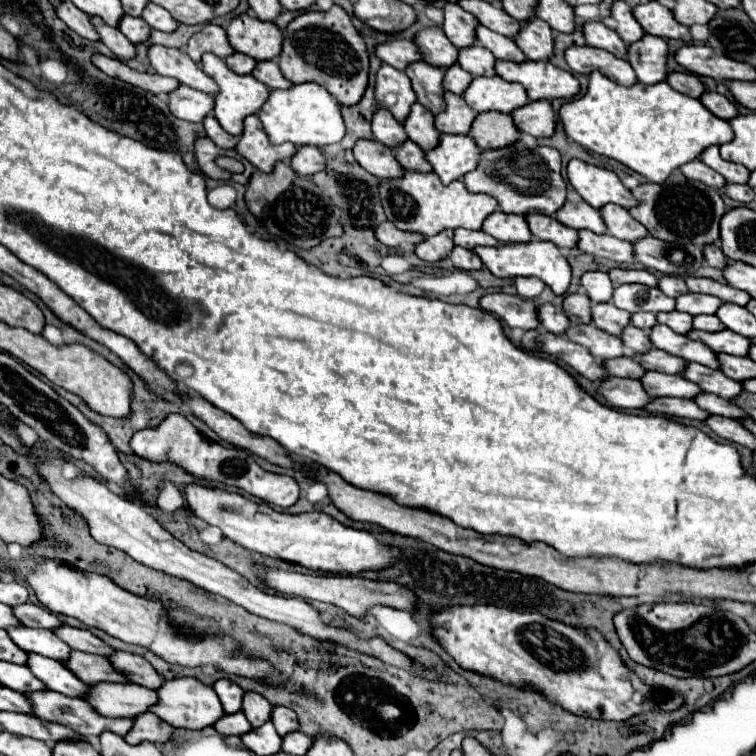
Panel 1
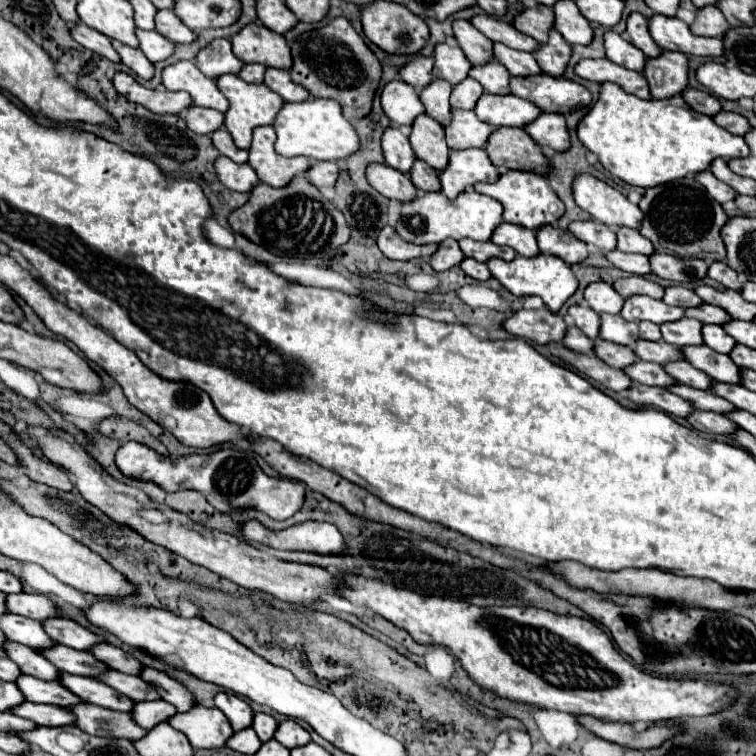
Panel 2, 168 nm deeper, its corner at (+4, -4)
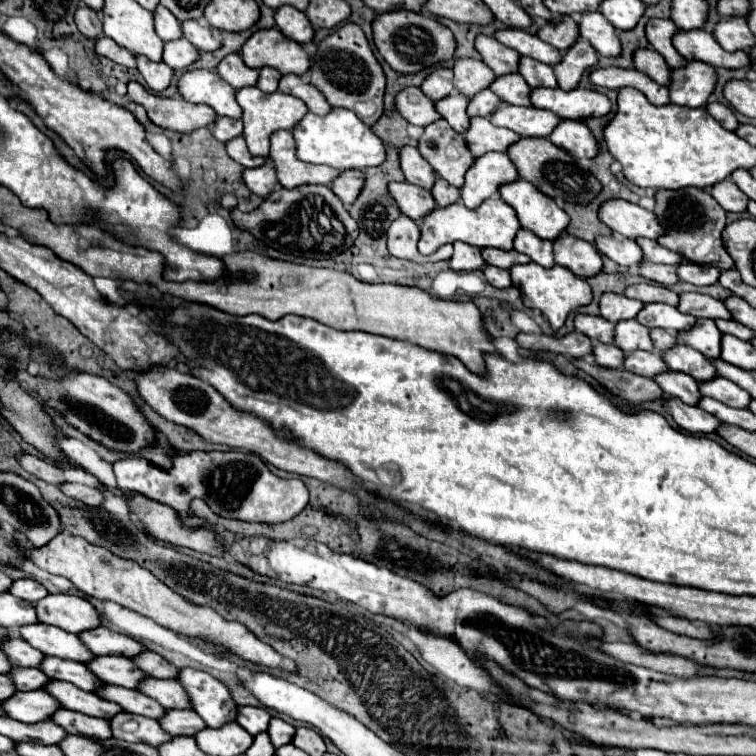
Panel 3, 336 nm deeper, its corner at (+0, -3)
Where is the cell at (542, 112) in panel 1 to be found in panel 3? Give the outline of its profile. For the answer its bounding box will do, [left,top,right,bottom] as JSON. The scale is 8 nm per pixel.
[548,119,598,159]

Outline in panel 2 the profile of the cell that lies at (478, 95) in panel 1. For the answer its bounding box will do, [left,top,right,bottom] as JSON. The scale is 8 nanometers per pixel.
[474,92,542,128]

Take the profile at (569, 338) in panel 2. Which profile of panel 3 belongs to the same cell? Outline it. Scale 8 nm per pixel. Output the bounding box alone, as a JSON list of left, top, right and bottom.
[592,343,624,367]

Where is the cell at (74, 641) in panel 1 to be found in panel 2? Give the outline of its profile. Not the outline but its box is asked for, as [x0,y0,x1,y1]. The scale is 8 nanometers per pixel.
[92,644,144,676]

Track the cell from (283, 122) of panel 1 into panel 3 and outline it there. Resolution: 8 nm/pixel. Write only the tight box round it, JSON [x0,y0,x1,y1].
[292,107,386,171]

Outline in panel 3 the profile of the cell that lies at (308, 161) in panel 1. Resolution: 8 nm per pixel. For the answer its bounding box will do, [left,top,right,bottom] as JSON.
[332,169,364,209]

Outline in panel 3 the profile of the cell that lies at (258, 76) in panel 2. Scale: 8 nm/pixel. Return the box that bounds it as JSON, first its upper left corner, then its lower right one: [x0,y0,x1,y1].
[256,67,282,93]

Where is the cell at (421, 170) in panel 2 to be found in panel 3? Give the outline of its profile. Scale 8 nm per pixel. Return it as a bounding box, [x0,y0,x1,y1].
[430,177,458,207]

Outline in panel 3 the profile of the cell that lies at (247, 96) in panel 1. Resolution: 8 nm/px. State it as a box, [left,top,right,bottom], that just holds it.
[236,87,308,157]

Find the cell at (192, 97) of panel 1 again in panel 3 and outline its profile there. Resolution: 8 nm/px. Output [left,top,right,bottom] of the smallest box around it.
[212,117,242,143]

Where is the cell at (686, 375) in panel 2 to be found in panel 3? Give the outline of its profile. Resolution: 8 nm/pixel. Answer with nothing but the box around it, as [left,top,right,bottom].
[698,377,750,409]

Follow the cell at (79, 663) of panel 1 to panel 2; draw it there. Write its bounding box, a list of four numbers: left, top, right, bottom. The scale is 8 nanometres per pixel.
[100,670,160,702]

